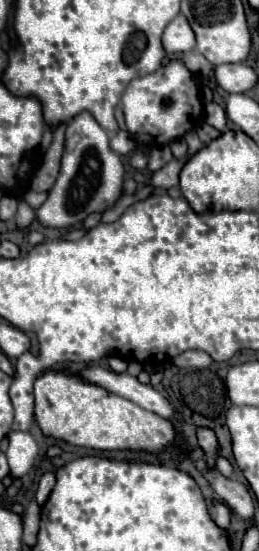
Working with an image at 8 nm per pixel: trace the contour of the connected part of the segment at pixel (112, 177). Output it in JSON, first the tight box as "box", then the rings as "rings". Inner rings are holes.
{"box":[37,112,123,228],"rings":[[[89,112],[77,114],[65,130],[65,152],[61,172],[49,198],[37,208],[37,218],[43,226],[69,228],[81,224],[91,212],[103,212],[123,194],[123,164],[109,148],[109,132],[105,132]]]}

